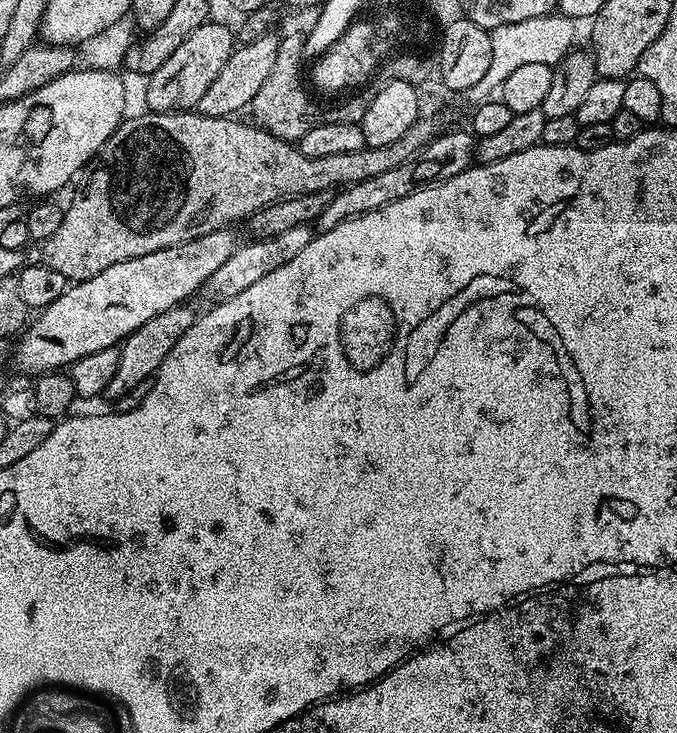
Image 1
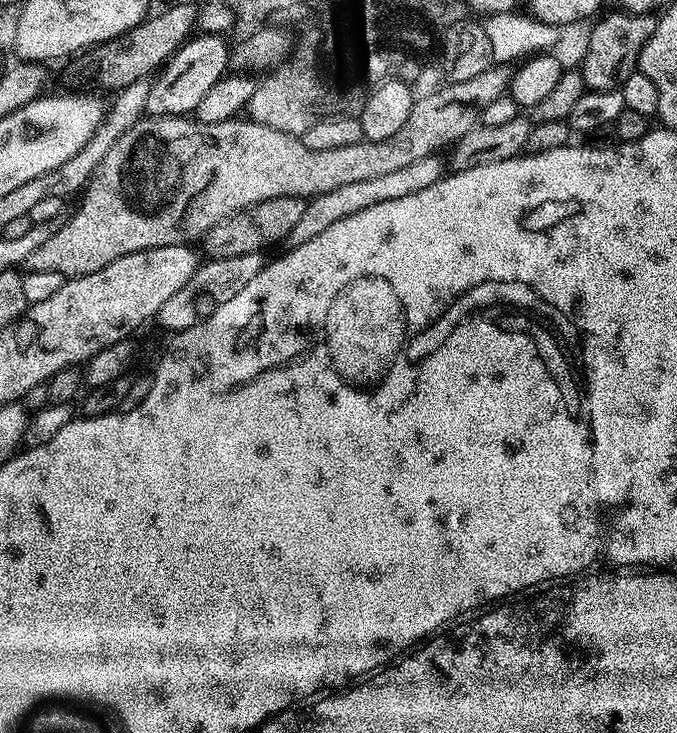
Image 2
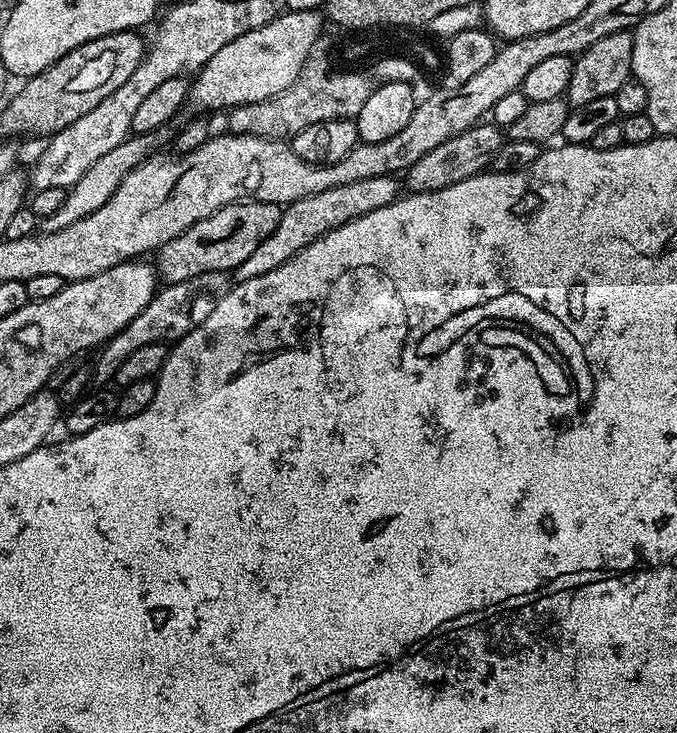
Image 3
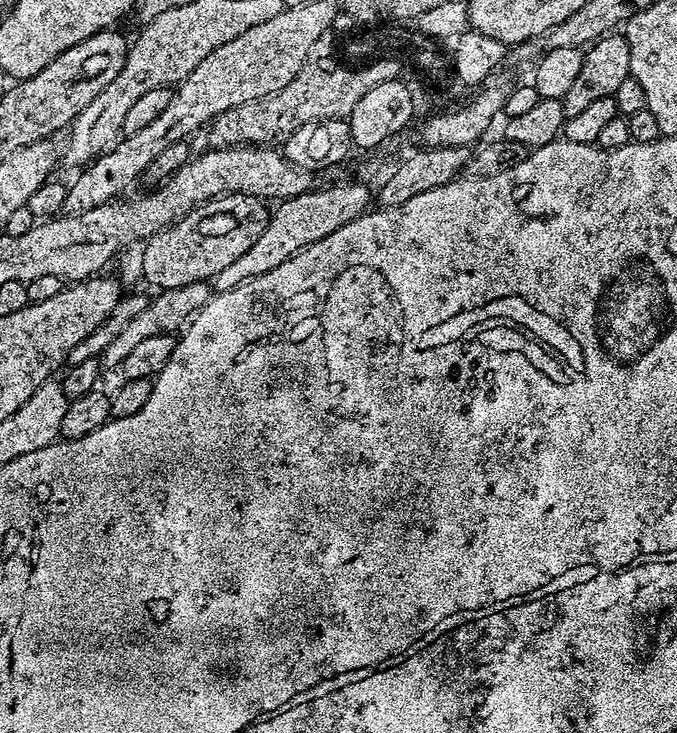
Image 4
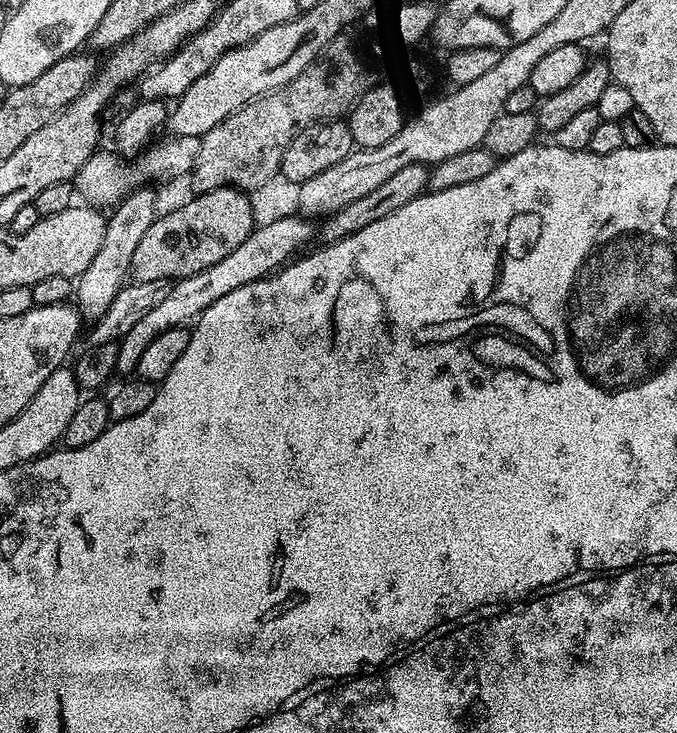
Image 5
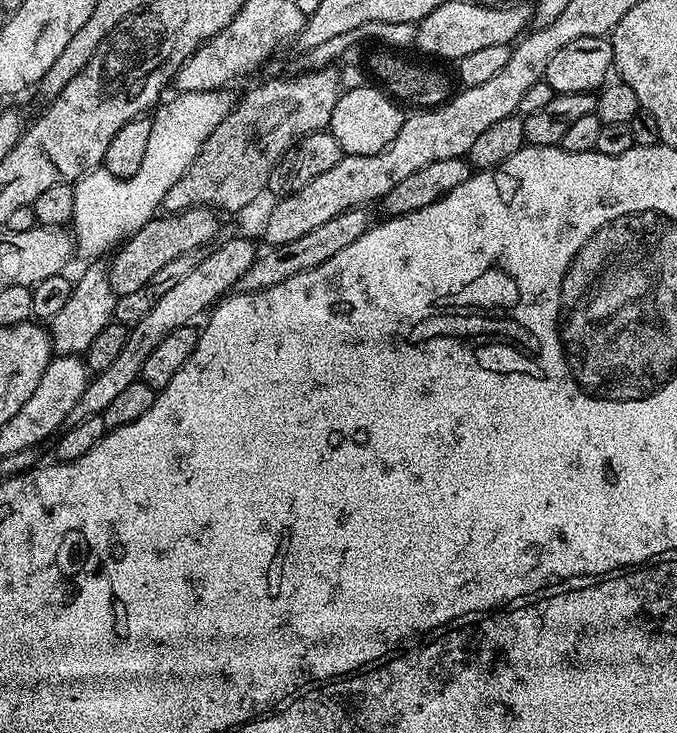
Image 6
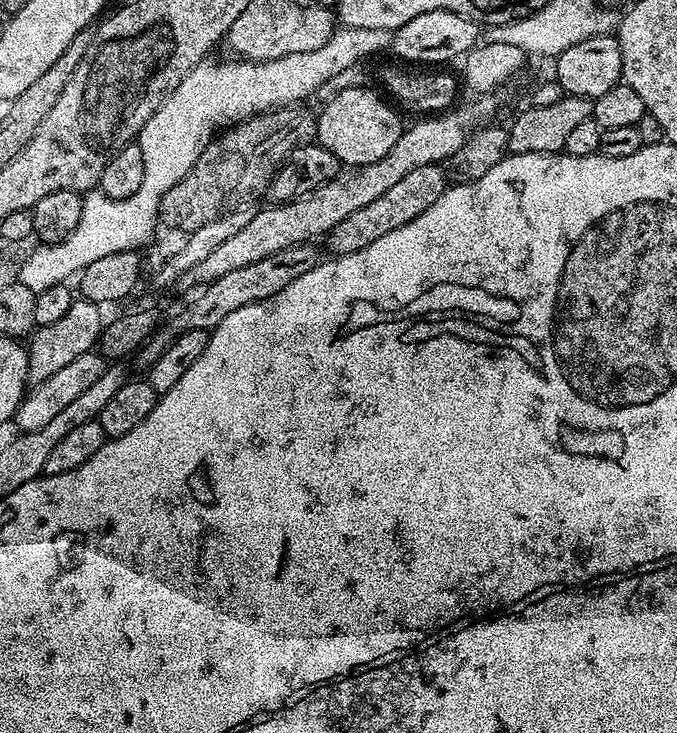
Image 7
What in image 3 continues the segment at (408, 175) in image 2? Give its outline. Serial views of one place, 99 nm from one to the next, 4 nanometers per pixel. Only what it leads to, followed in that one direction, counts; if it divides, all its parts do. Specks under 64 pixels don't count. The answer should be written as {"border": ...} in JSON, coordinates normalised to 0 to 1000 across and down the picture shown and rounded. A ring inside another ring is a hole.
{"border":[[[576,239],[529,243],[529,248],[511,248],[511,254],[487,254],[487,259],[474,259],[470,265],[440,270],[415,288],[411,308],[387,330],[381,330],[381,338],[375,341],[375,347],[369,347],[369,352],[363,352],[346,367],[347,381],[350,383],[368,382],[381,379],[387,374],[399,374],[399,368],[411,368],[411,363],[434,352],[471,322],[479,322],[487,314],[535,292],[547,292],[555,284],[579,278],[592,262],[592,247],[583,239]]]}

